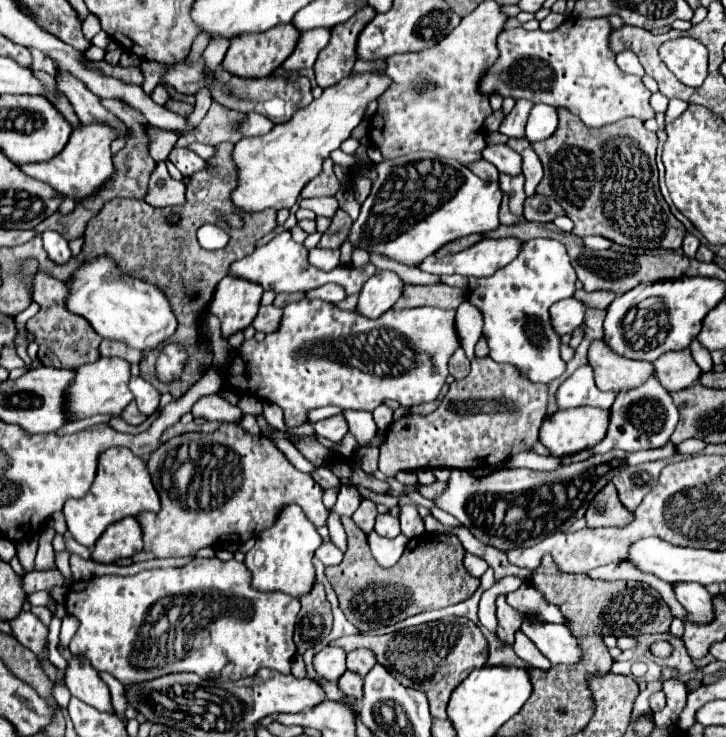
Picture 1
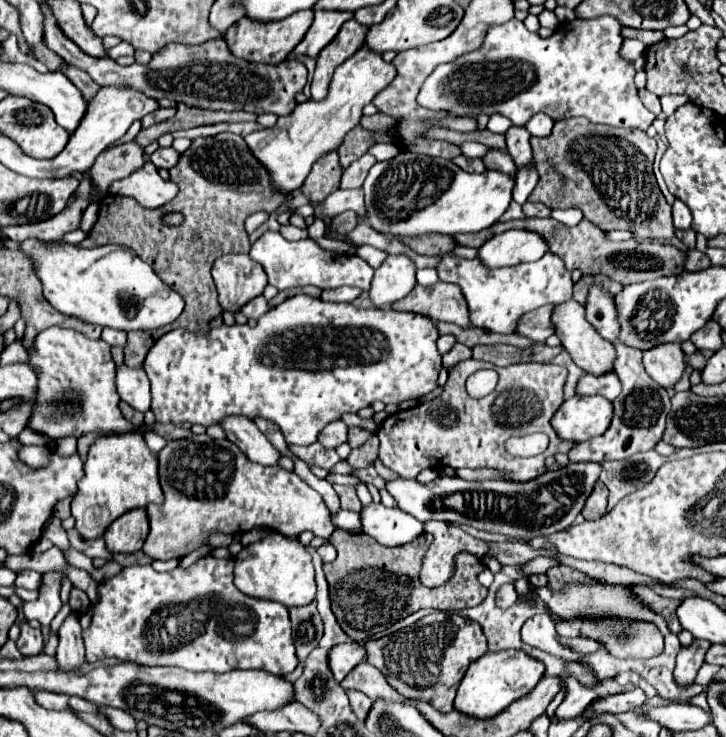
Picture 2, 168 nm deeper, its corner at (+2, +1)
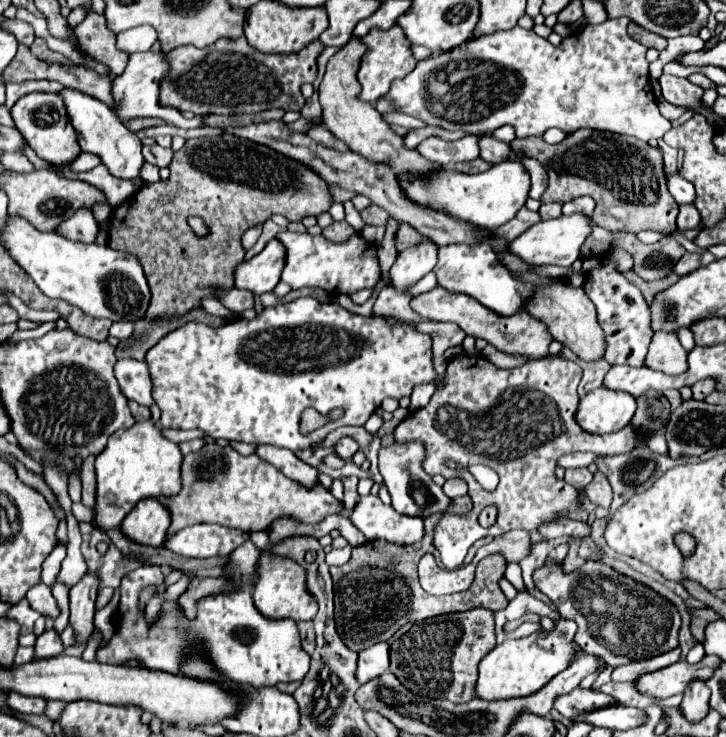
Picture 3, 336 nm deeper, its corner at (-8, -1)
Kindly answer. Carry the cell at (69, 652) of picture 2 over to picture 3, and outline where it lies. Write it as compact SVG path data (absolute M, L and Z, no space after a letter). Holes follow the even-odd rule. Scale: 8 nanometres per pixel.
M90 572L70 590L70 626L74 630L76 646L86 644L94 630L96 590L98 580Z

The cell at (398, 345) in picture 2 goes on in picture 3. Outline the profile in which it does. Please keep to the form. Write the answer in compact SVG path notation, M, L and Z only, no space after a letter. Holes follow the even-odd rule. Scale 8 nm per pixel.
M298 298L294 302L288 304L278 304L274 308L266 308L260 316L256 316L254 320L234 320L228 322L220 328L210 328L204 324L196 324L190 322L182 328L172 330L168 336L164 336L156 346L152 346L146 354L146 362L150 368L150 376L152 376L152 396L156 400L156 404L160 406L162 418L160 418L160 426L162 428L182 428L182 430L190 430L190 428L198 428L202 430L206 436L210 438L226 438L226 440L242 440L242 442L254 442L254 444L274 444L274 446L282 446L288 448L292 452L304 450L304 448L312 448L316 444L322 444L326 440L326 436L340 428L340 426L364 426L364 422L370 418L370 414L382 404L384 398L404 398L410 396L412 390L418 384L426 384L426 382L434 382L436 380L436 370L432 364L432 340L428 334L422 334L414 328L414 324L410 322L396 322L396 324L388 324L386 318L382 316L360 316L360 314L352 314L346 308L342 308L336 302L318 302L314 298ZM364 382L370 382L370 394L368 388L364 386ZM306 408L316 408L322 414L328 414L332 408L344 408L344 416L340 420L328 422L324 428L318 428L314 432L310 432L308 436L300 434L298 424L300 424L300 414Z

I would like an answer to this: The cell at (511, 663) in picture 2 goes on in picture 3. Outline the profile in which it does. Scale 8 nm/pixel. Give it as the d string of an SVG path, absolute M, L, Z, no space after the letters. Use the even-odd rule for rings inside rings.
M560 618L556 622L554 632L540 632L520 640L506 640L498 644L492 652L488 652L478 668L478 682L476 682L476 698L482 700L502 700L502 698L518 698L530 696L538 692L544 684L548 684L558 672L570 666L574 656L574 634L576 622Z

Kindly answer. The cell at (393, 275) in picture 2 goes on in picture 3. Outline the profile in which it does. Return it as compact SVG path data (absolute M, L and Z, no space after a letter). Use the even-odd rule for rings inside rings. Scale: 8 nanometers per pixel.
M424 242L402 250L390 268L390 286L396 292L408 292L420 278L424 278L436 266L434 242Z

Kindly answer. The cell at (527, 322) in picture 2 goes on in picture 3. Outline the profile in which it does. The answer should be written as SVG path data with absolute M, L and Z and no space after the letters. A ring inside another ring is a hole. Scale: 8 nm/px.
M436 286L430 292L418 294L412 298L412 310L418 312L424 320L438 320L438 322L454 322L458 324L468 336L476 336L486 340L488 344L496 346L502 352L510 354L524 354L530 358L544 358L548 354L548 346L552 342L552 336L544 322L528 316L526 312L516 312L514 316L502 318L496 316L492 310L484 308L480 302L466 294L452 294L442 286Z

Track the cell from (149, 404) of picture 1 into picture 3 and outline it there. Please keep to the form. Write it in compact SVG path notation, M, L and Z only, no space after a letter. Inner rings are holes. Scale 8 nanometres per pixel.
M118 360L116 364L116 378L120 388L128 400L134 400L142 406L152 406L152 380L146 362L138 360Z

